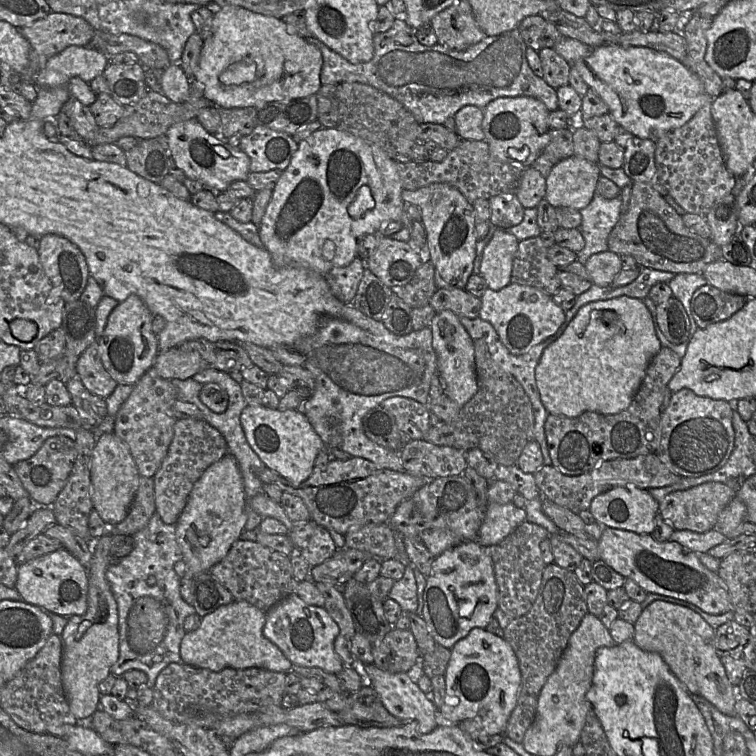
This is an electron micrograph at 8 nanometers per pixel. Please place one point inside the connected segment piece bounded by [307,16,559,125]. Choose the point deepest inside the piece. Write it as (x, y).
(434, 82)

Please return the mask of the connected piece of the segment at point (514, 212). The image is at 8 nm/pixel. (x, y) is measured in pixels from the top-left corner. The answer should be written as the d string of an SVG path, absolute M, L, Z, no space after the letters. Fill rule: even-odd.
M500 194L489 199L489 222L500 229L508 229L521 223L525 208L515 194Z

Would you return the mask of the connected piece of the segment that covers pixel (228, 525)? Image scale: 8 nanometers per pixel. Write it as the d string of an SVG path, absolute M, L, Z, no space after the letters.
M227 453L212 464L194 484L187 504L176 522L176 537L187 565L184 578L210 571L223 560L245 530L247 514L243 477L237 460Z

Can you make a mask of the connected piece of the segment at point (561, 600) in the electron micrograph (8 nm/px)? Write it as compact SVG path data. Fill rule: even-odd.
M554 563L547 564L531 609L525 615L512 619L504 629L503 638L515 652L521 671L517 704L509 717L505 732L508 738L522 744L527 729L535 719L541 689L555 670L570 636L587 613L584 585L575 573Z

